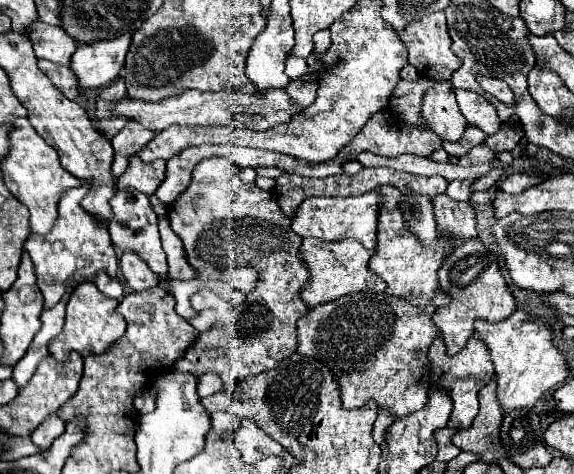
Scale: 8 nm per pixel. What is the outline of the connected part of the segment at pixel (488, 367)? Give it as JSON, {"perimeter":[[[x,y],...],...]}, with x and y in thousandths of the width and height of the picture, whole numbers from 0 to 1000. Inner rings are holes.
{"perimeter":[[[767,709],[767,713],[760,713],[760,722],[753,722],[753,730],[746,738],[746,759],[749,759],[749,772],[756,772],[756,789],[749,789],[749,806],[763,806],[767,819],[780,823],[780,831],[784,831],[784,840],[791,848],[791,865],[784,873],[780,899],[794,903],[794,907],[815,903],[822,895],[822,886],[829,882],[829,873],[833,873],[833,827],[861,793],[861,772],[857,772],[850,734],[833,713],[822,713],[808,738],[784,751],[777,743],[774,717]],[[760,785],[774,785],[774,789],[760,793]]]}

